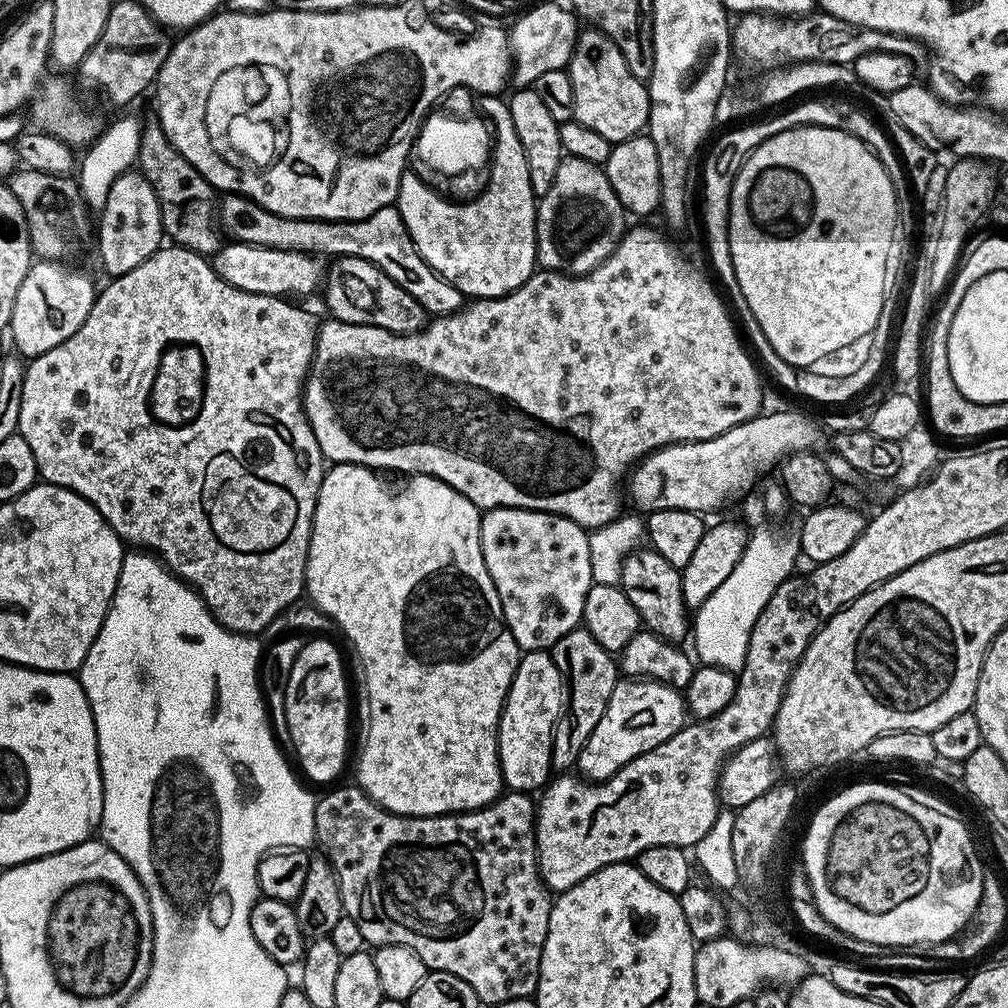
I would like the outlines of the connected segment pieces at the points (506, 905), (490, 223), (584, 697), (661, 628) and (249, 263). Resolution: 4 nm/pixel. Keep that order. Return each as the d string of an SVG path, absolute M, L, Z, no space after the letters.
M351 786L351 787L352 787L352 788L336 788L336 787L333 787L333 788L332 788L332 789L331 789L331 790L328 790L328 791L332 791L332 790L333 790L333 792L328 792L328 793L326 793L326 794L325 794L325 796L324 796L324 797L323 797L323 796L322 796L322 795L321 795L321 796L320 796L320 797L319 797L319 799L317 799L317 801L316 801L316 809L315 809L315 810L314 810L314 822L315 822L315 823L316 823L316 838L315 838L315 843L316 843L316 844L317 844L317 845L319 845L319 844L321 844L321 846L322 846L322 847L324 847L324 848L321 848L321 849L322 849L322 852L323 852L323 855L325 855L325 856L327 856L327 857L328 857L328 862L329 862L329 864L331 864L331 865L332 865L332 868L333 868L333 869L334 869L334 870L335 870L335 872L336 872L336 877L337 877L337 878L338 878L338 886L339 886L339 887L340 887L340 893L341 893L341 894L342 894L342 906L343 906L343 907L344 907L344 914L345 914L345 915L346 915L346 916L349 916L349 917L350 917L350 918L354 918L354 922L358 922L358 930L362 930L362 938L363 938L363 939L364 939L364 942L365 942L365 945L368 945L368 946L379 946L379 945L382 945L382 944L401 944L401 945L402 945L402 946L406 946L406 947L407 947L407 948L409 948L409 949L410 949L410 950L414 950L414 951L415 951L415 952L417 952L417 953L418 953L418 955L419 955L419 956L420 956L420 957L421 957L421 958L422 958L422 962L423 962L423 963L424 963L424 965L426 965L426 966L427 966L427 968L428 968L428 969L430 969L430 970L431 970L431 971L434 971L434 972L445 972L445 973L446 973L446 974L454 974L454 975L455 975L455 976L457 976L457 977L458 977L458 978L462 978L462 982L466 982L466 983L467 983L467 984L468 984L468 985L470 985L470 987L471 987L471 988L472 988L472 989L473 989L473 990L474 990L474 994L478 994L478 998L479 998L479 999L480 999L480 1002L481 1002L481 1005L484 1005L484 1006L488 1006L488 1004L492 1004L492 1006L498 1006L498 1005L499 1005L499 1004L501 1004L501 1003L502 1003L502 1002L510 1002L510 1001L511 1001L511 1000L527 1000L527 999L529 999L529 998L532 998L532 997L535 997L535 994L536 994L536 987L537 987L537 986L538 986L538 978L539 978L539 977L540 977L540 959L541 959L541 958L542 958L542 950L543 950L543 949L544 949L544 943L545 943L545 942L546 942L546 934L547 934L547 933L548 933L548 927L549 927L549 926L550 926L550 910L551 910L551 909L552 909L552 902L553 902L553 899L554 899L554 896L553 896L553 893L552 893L552 892L551 892L551 891L550 891L550 889L549 889L549 887L548 887L548 885L547 885L547 884L545 884L545 882L544 882L544 880L543 880L543 878L541 878L541 876L540 876L540 860L539 860L539 858L538 858L538 857L537 857L537 856L536 856L536 805L537 805L537 801L536 801L536 800L535 800L535 799L533 799L533 797L532 797L532 796L531 796L531 795L529 795L529 793L527 793L527 792L513 792L513 791L511 791L511 790L508 790L508 791L505 791L505 792L504 792L504 793L503 793L503 794L502 794L502 795L500 795L500 797L498 797L498 799L496 799L496 801L494 801L494 803L492 803L492 804L487 804L487 806L485 806L485 807L484 807L484 808L475 808L475 810L473 810L473 811L472 811L472 812L449 812L449 813L448 813L448 815L447 815L447 816L399 816L399 815L398 815L398 814L394 814L394 813L393 813L393 812L387 812L387 810L385 810L385 808L381 808L381 807L380 807L380 805L379 805L379 804L376 804L376 803L375 803L375 802L373 802L373 801L372 801L372 799L370 799L370 797L368 797L368 796L367 796L367 795L366 795L366 793L365 793L365 792L363 792L363 791L362 791L362 789L361 789L361 788L360 788L360 787L358 787L358 786Z
M499 95L479 97L481 108L479 111L494 125L492 167L488 174L488 185L483 192L463 202L453 202L429 188L419 175L405 174L400 180L400 193L396 195L395 207L400 209L402 222L418 254L422 254L422 258L446 283L455 286L468 298L507 296L515 288L525 284L538 268L536 262L538 197L534 195L530 186L530 166L526 166L526 154L522 150L522 142L518 142L510 110L507 103L500 99Z
M582 626L558 638L550 655L562 674L566 689L564 709L552 735L552 766L557 773L564 774L579 765L582 746L586 746L590 734L594 734L594 726L598 726L602 714L606 714L606 702L610 702L610 694L614 694L618 682L618 664L613 653L598 646L594 634Z
M640 546L625 558L618 583L626 598L634 602L634 610L638 610L643 627L673 642L680 642L687 634L690 615L682 594L680 573L681 569L670 566L670 562L666 562L666 558L662 558L662 554L655 552L651 546Z
M228 242L220 247L210 260L213 270L230 286L238 290L246 290L254 294L279 296L281 298L300 298L308 296L319 289L322 284L321 261L306 252L291 252L290 250L274 250L253 244Z

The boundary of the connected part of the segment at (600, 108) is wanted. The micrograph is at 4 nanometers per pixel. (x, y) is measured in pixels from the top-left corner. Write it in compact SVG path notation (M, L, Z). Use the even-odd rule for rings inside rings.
M589 31L577 35L576 48L566 69L570 82L574 82L574 119L613 142L639 136L647 129L650 110L645 81L630 72L622 50L607 34Z

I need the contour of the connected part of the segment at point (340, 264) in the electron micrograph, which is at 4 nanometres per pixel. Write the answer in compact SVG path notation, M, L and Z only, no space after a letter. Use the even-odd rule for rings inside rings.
M342 256L331 261L332 269L327 269L326 279L322 284L324 304L328 307L327 315L334 320L378 326L390 330L396 336L408 336L412 332L421 332L429 323L430 313L425 310L398 282L394 282L378 266L362 258Z

